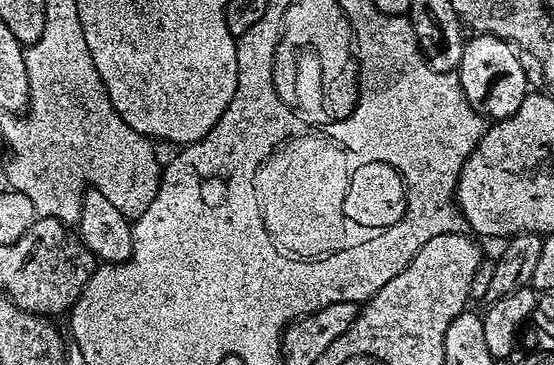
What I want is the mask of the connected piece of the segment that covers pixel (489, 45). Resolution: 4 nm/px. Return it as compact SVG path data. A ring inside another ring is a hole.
M476 33L471 37L466 39L457 71L459 85L463 88L464 96L467 97L472 107L477 108L480 115L488 119L489 117L491 120L512 118L519 111L523 99L529 93L527 74L523 71L522 60L515 55L516 47L492 34Z

